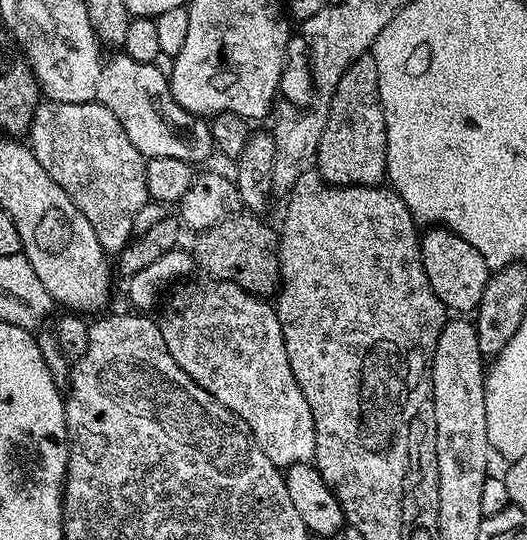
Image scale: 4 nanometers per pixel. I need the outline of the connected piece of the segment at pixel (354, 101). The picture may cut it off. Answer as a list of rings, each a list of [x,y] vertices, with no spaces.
[[[373,54],[352,61],[344,77],[340,77],[340,85],[334,87],[324,133],[320,133],[318,142],[316,170],[327,183],[335,183],[337,187],[373,187],[387,178],[386,122]]]

